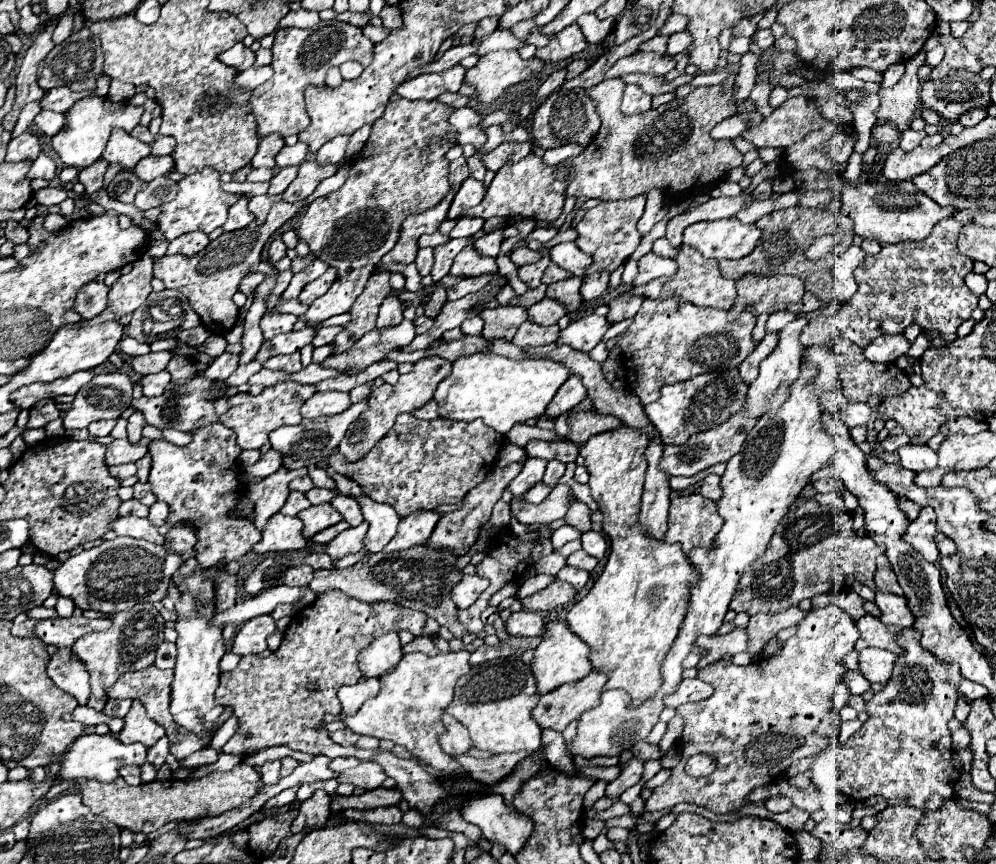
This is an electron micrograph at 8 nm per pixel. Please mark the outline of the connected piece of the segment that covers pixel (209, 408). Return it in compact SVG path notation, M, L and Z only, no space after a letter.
M194 376L184 384L170 384L162 396L156 398L138 398L132 400L132 406L136 410L140 410L146 418L146 422L150 426L156 426L158 430L166 430L166 428L174 428L174 430L182 430L182 432L194 432L202 426L214 424L216 420L220 420L220 416L224 412L228 412L230 408L230 398L238 394L238 390L234 386L228 386L226 382L216 382L216 380L208 380L204 376Z

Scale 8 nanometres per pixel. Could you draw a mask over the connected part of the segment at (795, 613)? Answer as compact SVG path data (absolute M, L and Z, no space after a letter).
M796 606L790 610L784 610L780 614L756 614L750 618L748 624L748 654L756 656L772 638L776 638L776 634L788 626L794 626L802 620L804 612Z

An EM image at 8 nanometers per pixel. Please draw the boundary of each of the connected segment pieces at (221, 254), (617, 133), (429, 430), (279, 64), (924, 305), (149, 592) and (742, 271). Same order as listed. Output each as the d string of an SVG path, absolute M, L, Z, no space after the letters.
M347 163L336 174L324 179L304 202L296 202L296 204L276 202L272 206L272 210L268 212L268 218L266 218L264 224L258 224L254 220L246 228L240 228L240 230L234 230L234 232L224 232L220 238L212 240L202 252L198 252L194 256L194 260L186 260L184 256L162 256L160 260L154 262L154 276L160 278L166 288L178 290L178 292L182 292L188 298L192 310L200 316L202 326L206 326L212 332L220 332L220 334L228 332L236 324L236 320L238 320L238 308L232 302L232 296L234 296L234 292L240 286L240 280L246 274L250 274L252 266L256 266L260 262L260 254L262 254L264 244L270 240L270 236L284 222L288 222L304 206L308 206L316 198L325 196L340 188L346 181L349 170L350 164Z
M732 72L718 86L694 88L686 98L674 98L672 102L656 110L652 108L644 114L632 114L632 116L626 116L618 110L626 86L623 80L612 78L612 80L600 82L596 88L590 88L586 94L590 96L590 100L596 102L596 112L602 120L602 126L596 138L586 146L586 150L580 156L564 162L564 166L570 170L568 174L570 184L566 188L566 196L574 196L574 198L588 196L589 199L595 198L602 201L619 200L619 198L646 194L652 186L666 192L680 192L684 196L684 194L692 194L690 190L698 192L714 182L724 180L732 168L738 168L742 164L742 154L736 150L732 140L714 140L710 136L710 130L718 122L736 114L734 82L736 82L736 74Z
M400 414L392 430L358 462L348 462L338 450L328 456L328 466L338 474L354 480L366 496L378 504L390 504L400 518L416 510L434 510L442 504L460 502L474 486L478 486L488 472L496 466L496 456L502 448L502 438L492 432L482 420L474 422L454 422L446 418L436 420L418 420L414 414Z
M328 20L320 22L310 30L300 28L280 28L276 30L276 46L272 44L272 62L274 76L262 86L252 90L250 106L258 120L258 136L268 132L280 132L282 136L298 134L310 124L310 116L304 108L304 88L308 84L324 84L326 72L332 66L340 66L346 60L356 60L362 66L368 66L374 58L374 44L362 34L360 28Z
M948 218L936 224L932 234L922 242L882 244L878 254L866 256L854 270L858 284L856 294L846 300L834 316L818 316L806 324L800 334L802 346L826 344L828 340L844 336L864 348L876 336L902 334L910 324L918 324L922 330L936 330L942 340L954 342L958 338L958 326L968 320L978 306L978 296L964 284L964 276L972 272L972 260L956 248L960 230L962 224Z
M176 524L166 536L166 548L136 538L104 540L92 550L70 556L54 572L54 590L60 596L70 596L82 610L120 612L130 610L138 602L160 602L166 596L172 574L188 560L194 558L196 534L188 524Z
M816 206L816 208L788 208L788 210L778 210L762 220L758 220L758 228L762 228L762 238L760 244L752 250L750 256L744 256L740 260L720 260L720 272L728 280L740 280L746 274L756 274L756 276L778 276L778 274L790 274L798 276L806 292L812 292L816 298L822 302L830 302L830 284L832 284L832 266L834 264L806 264L804 252L810 248L810 244L816 238L822 238L826 234L836 234L838 232L838 242L842 240L842 246L850 244L850 220L840 216L840 226L838 226L838 216L832 216L826 208Z

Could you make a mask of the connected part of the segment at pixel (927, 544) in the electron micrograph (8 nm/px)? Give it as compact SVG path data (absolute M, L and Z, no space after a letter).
M922 508L918 518L908 526L908 530L904 532L904 540L924 556L924 560L938 564L938 548L934 542L934 534L936 534L936 514L932 512L932 508Z

